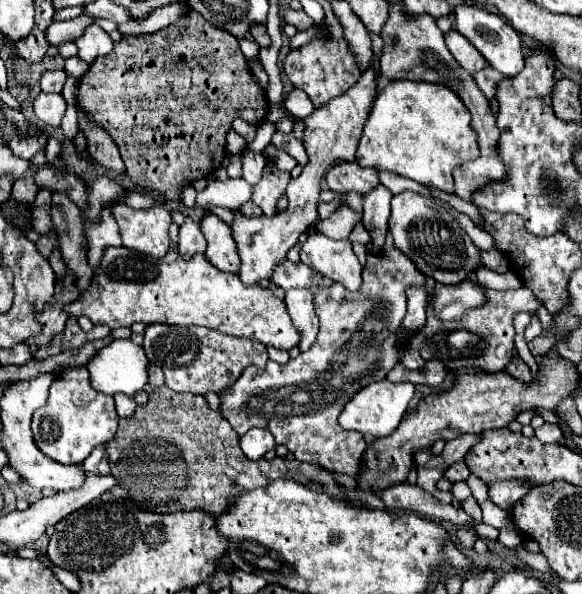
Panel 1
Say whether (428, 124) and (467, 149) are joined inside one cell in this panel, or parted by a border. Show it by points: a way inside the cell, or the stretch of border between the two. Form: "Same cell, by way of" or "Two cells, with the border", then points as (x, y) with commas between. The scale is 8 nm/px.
Same cell, by way of (451, 132)

